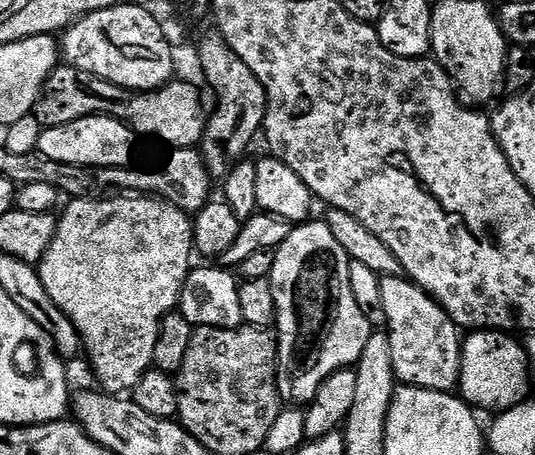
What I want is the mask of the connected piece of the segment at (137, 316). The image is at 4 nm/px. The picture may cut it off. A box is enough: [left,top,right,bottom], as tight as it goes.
[38,195,194,395]

